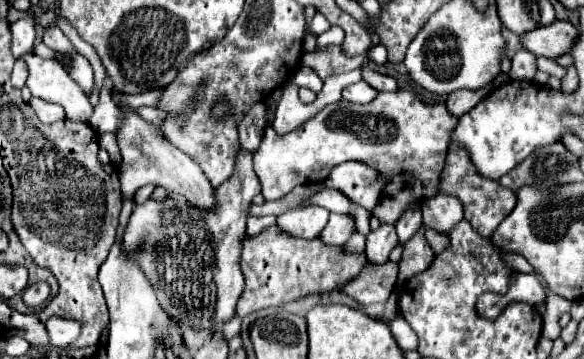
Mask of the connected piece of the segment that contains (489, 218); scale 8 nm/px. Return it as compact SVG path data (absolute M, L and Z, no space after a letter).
M449 145L447 163L445 163L445 169L443 169L441 177L439 177L437 193L451 193L453 197L459 197L459 201L463 205L463 211L465 211L465 219L483 237L491 237L493 231L499 227L499 223L513 211L513 207L517 203L517 197L515 197L513 191L501 187L497 181L483 179L475 171L475 167L471 165L465 149L459 147L459 145Z

